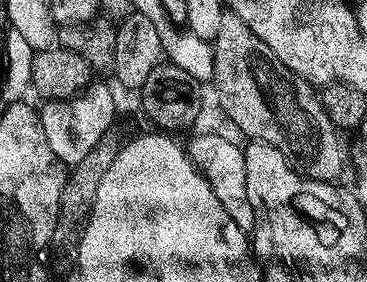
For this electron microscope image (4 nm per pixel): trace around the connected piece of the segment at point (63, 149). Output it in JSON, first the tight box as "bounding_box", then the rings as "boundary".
{"bounding_box":[39,81,116,165],"boundary":[[[96,81],[84,88],[79,95],[71,99],[49,99],[39,108],[42,133],[46,133],[46,141],[50,141],[50,149],[56,158],[65,165],[82,161],[107,131],[113,130],[116,119],[116,99],[107,87],[107,82]]]}

